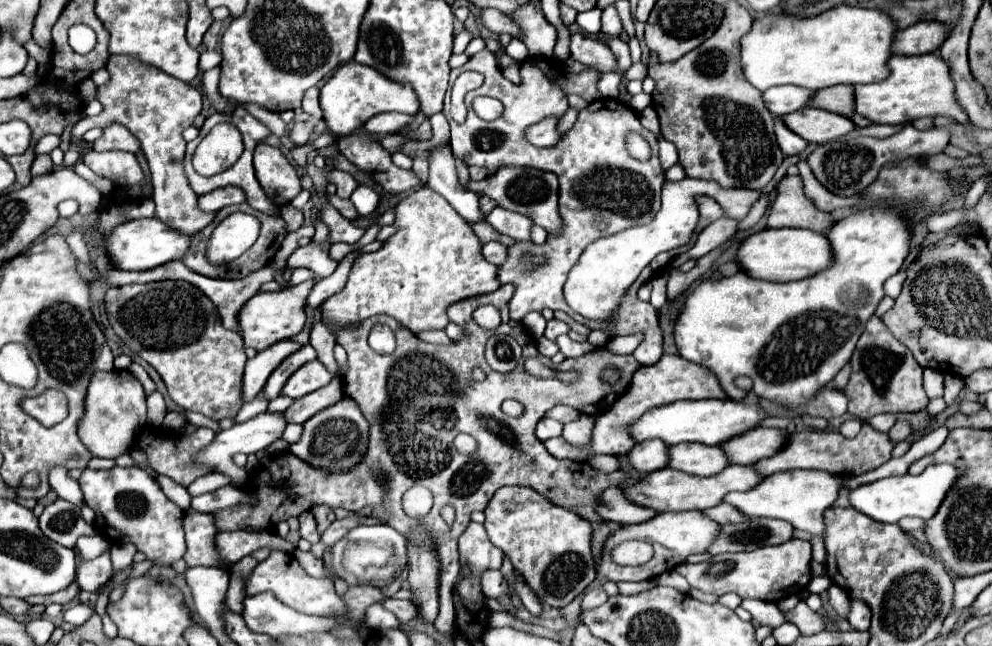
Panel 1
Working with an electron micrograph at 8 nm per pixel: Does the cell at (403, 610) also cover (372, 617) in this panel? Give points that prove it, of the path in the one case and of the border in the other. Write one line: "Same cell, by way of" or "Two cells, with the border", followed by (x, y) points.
Two cells, with the border (380, 602), (380, 604), (382, 604), (382, 606), (387, 611), (393, 613), (393, 615), (395, 615), (395, 617), (397, 617), (397, 619), (401, 623)

